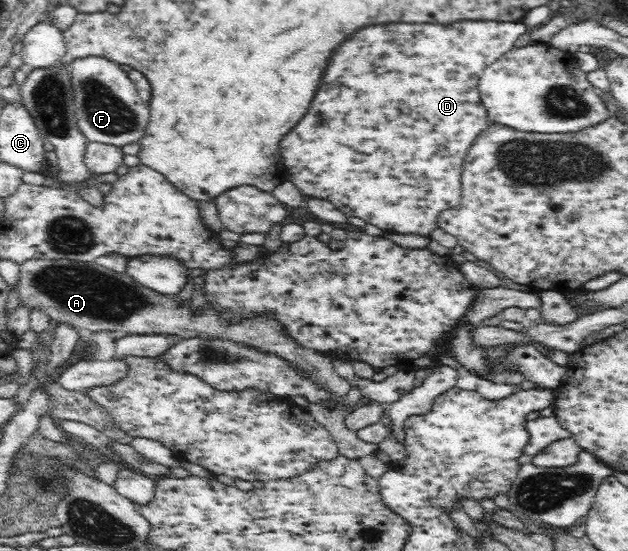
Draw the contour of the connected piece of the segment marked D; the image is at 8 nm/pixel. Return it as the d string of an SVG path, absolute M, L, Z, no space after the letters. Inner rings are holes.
M468 20L454 21L454 25L386 23L366 25L366 29L358 29L358 33L352 33L346 41L342 41L342 45L338 45L338 49L334 49L334 57L330 57L330 65L322 75L322 85L318 85L318 93L310 105L310 113L296 125L292 133L282 139L280 149L284 155L283 163L290 172L290 180L306 195L314 195L336 205L347 217L361 217L366 223L390 232L429 235L430 231L439 227L437 221L440 213L459 205L462 199L462 167L468 149L476 141L476 137L492 123L478 91L478 77L484 73L486 65L492 65L494 61L498 61L498 57L515 49L515 41L528 32L528 27L522 21Z

